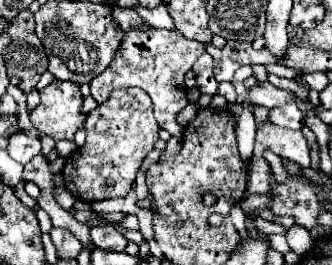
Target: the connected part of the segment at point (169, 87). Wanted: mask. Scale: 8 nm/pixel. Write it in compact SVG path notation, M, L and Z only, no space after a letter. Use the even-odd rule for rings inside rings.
M135 27L129 29L121 41L119 51L111 65L97 75L91 85L93 99L101 105L109 99L111 91L121 87L141 87L153 99L153 112L161 129L169 131L173 137L181 139L183 125L175 121L175 115L189 103L185 91L183 77L193 67L195 59L205 53L205 45L199 41L183 39L177 31L169 29L153 29L153 27Z

